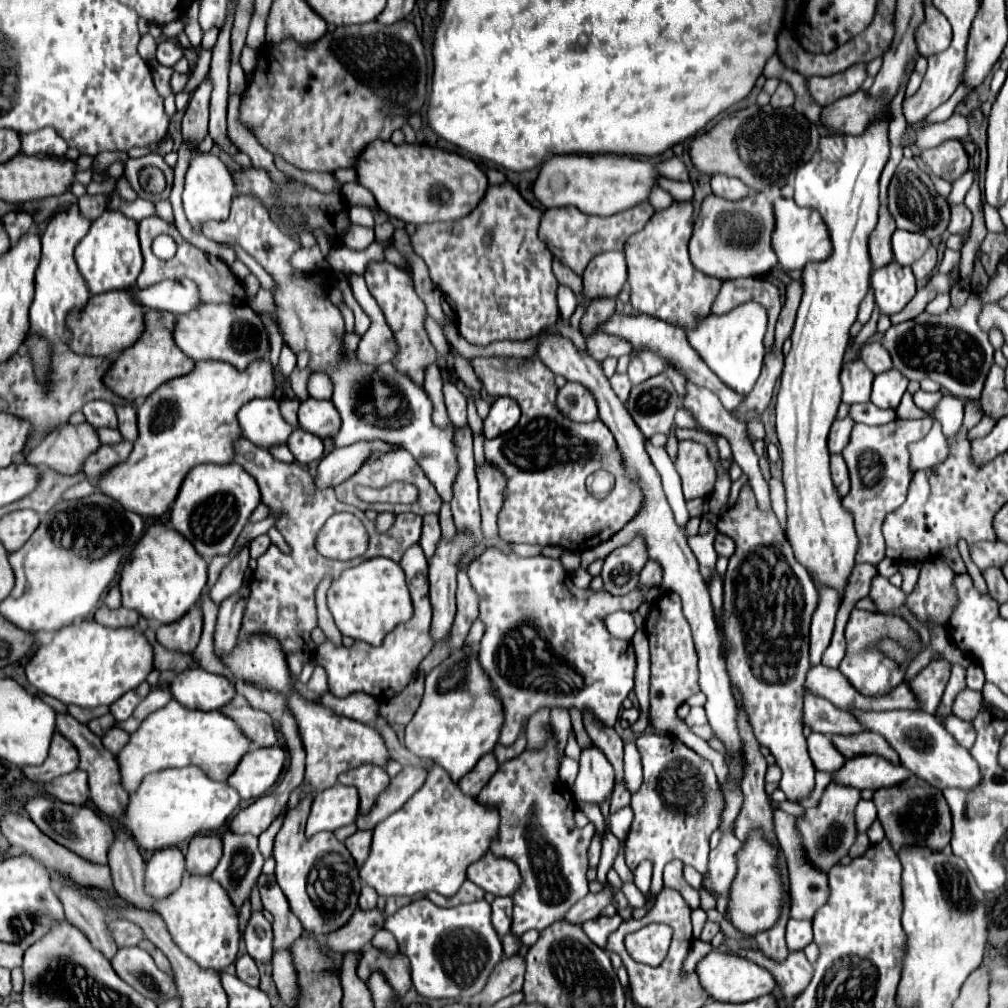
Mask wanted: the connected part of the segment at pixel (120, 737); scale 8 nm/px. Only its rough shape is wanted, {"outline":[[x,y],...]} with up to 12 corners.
{"outline":[[109,730],[101,738],[103,746],[117,754],[125,746],[129,734]]}

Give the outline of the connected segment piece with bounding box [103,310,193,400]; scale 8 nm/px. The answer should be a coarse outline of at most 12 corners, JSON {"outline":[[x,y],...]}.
{"outline":[[147,310],[145,330],[103,384],[145,398],[193,362],[171,338],[173,314]]}

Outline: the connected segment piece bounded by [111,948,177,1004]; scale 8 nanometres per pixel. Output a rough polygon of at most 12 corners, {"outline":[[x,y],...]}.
{"outline":[[119,948],[113,970],[145,998],[177,998],[173,978],[141,948]]}

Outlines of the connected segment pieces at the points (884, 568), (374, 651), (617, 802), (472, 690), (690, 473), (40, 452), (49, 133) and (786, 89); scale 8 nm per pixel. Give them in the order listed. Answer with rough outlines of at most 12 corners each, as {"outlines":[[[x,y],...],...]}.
{"outlines":[[[887,557],[879,563],[878,573],[890,578],[899,571],[898,564]],[[427,558],[405,570],[415,614],[373,648],[317,648],[329,692],[399,694],[433,650]],[[624,780],[614,786],[610,814],[630,804]],[[463,644],[425,678],[405,746],[453,780],[493,752],[503,702]],[[679,440],[685,500],[711,496],[715,474],[703,444]],[[87,422],[63,424],[27,454],[33,466],[75,476],[99,450]],[[55,130],[21,136],[25,154],[63,156],[67,144]],[[781,82],[771,96],[771,106],[793,106],[795,92],[787,82]]]}

